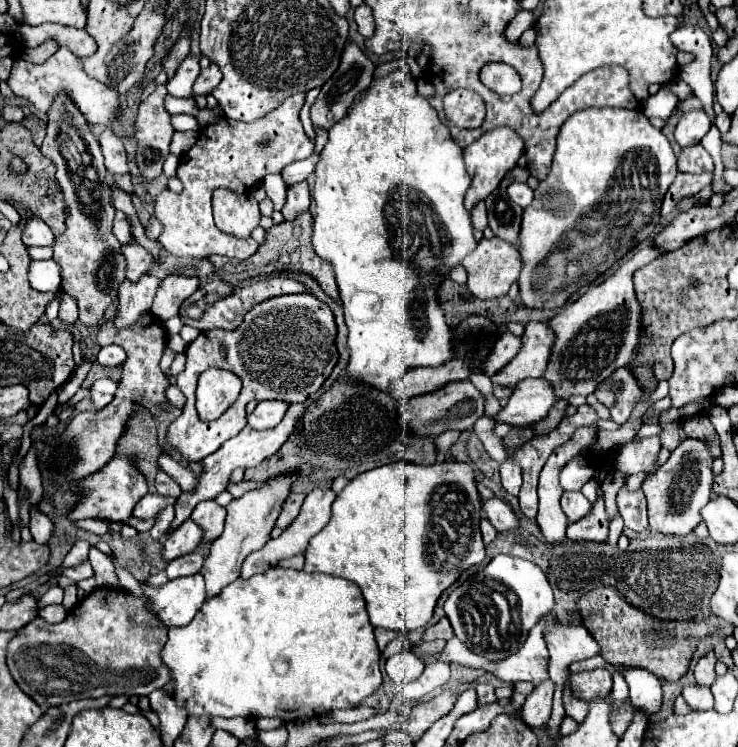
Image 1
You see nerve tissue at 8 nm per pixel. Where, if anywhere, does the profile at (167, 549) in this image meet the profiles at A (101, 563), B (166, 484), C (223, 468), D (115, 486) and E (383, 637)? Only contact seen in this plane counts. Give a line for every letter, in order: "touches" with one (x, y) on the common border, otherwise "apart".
A: apart
B: apart
C: touches (179, 525)
D: apart
E: apart

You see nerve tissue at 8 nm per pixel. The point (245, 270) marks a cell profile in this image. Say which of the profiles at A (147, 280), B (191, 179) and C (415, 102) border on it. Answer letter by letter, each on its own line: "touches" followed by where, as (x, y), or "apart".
A: apart
B: touches (234, 257)
C: touches (325, 259)

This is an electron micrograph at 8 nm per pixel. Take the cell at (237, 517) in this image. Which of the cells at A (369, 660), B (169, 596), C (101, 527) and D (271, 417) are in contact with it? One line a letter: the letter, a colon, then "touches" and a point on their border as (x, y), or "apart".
A: touches (223, 588)
B: touches (204, 585)
C: apart
D: apart

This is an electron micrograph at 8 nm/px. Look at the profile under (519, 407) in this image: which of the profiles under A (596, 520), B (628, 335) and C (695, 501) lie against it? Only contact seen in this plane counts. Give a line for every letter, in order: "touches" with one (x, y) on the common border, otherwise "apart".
A: apart
B: touches (551, 385)
C: apart

